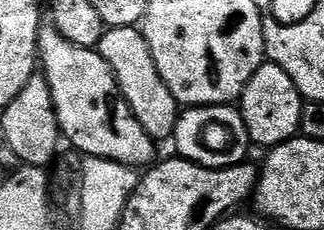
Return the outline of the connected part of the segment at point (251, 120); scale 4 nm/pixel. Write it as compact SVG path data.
M266 62L244 87L244 93L238 101L238 109L245 120L251 143L256 146L261 144L264 150L271 150L299 133L305 103L298 86L294 86L294 78L290 78L290 74L282 70L282 66Z

